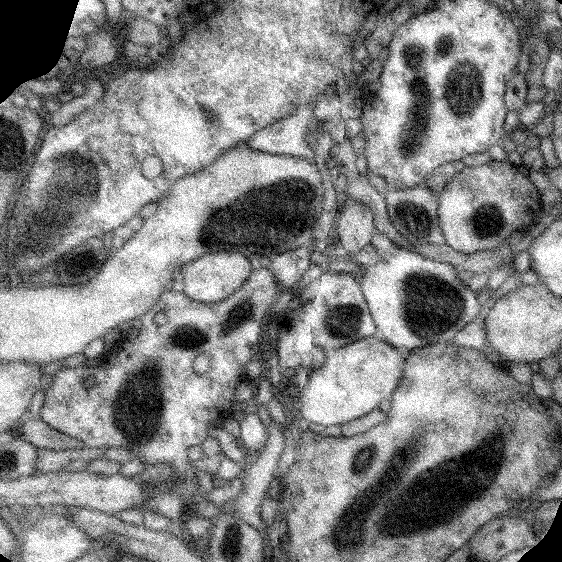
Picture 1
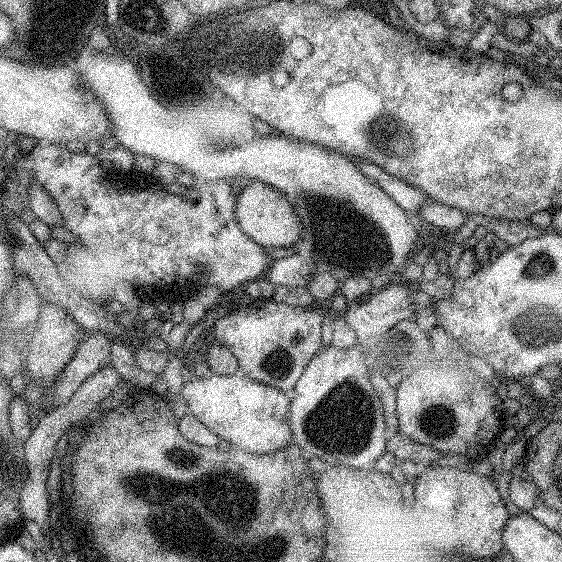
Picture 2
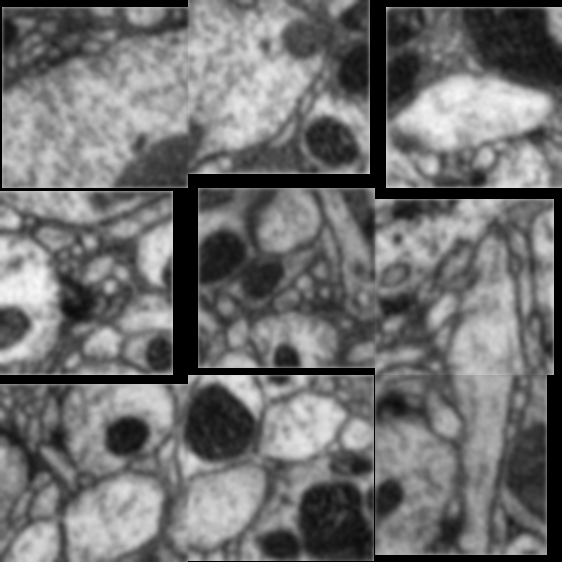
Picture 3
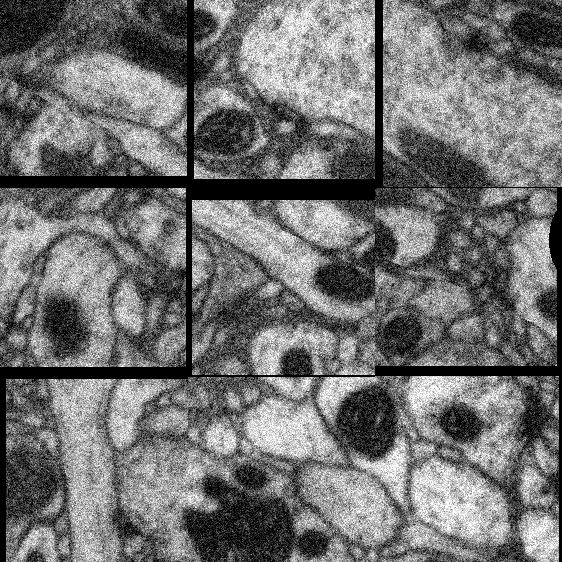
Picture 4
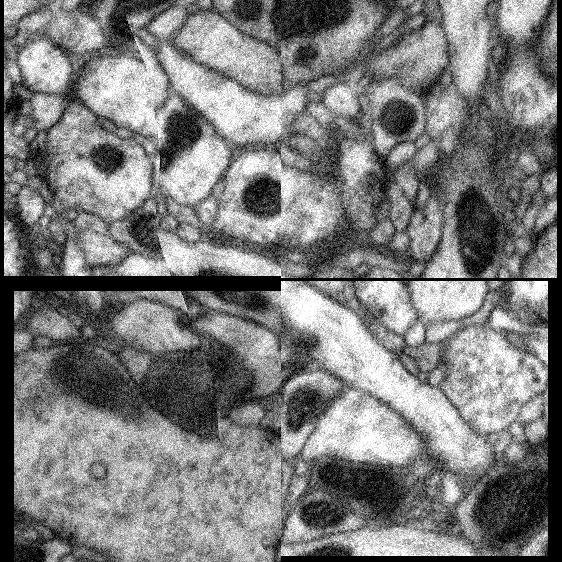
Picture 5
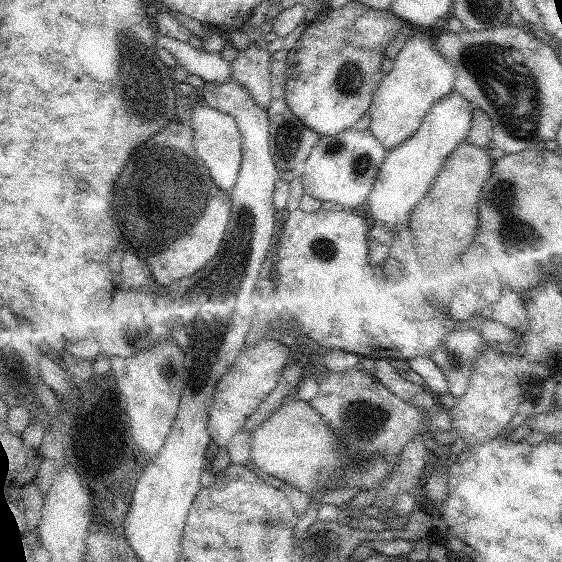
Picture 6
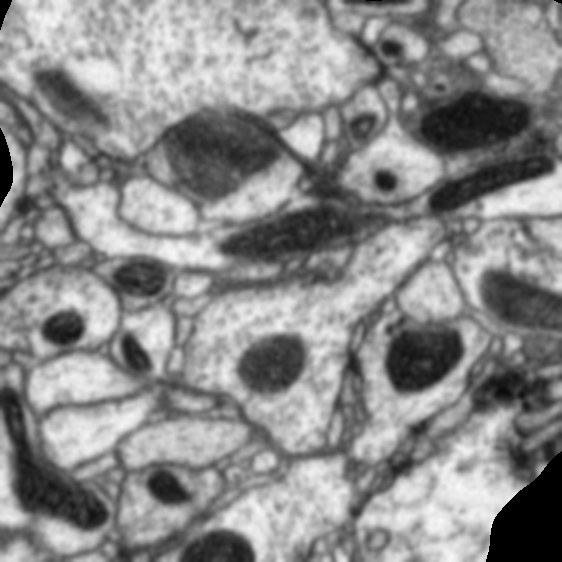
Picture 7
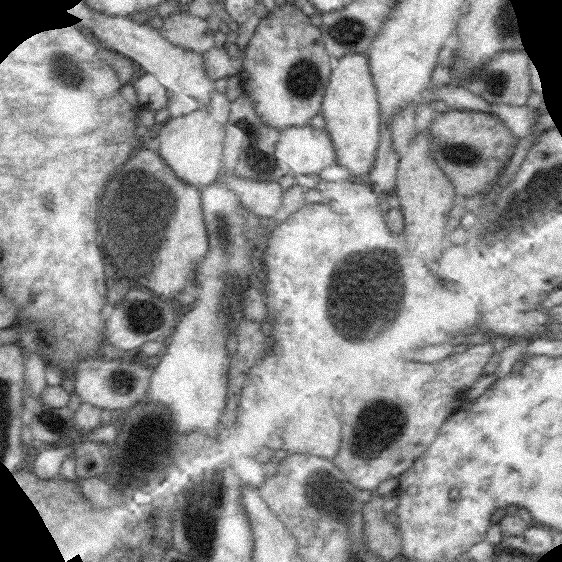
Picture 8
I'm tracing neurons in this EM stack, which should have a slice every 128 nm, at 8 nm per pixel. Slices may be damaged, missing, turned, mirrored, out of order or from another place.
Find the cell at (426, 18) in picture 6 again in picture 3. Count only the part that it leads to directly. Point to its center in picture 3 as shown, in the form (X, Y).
(33, 551)

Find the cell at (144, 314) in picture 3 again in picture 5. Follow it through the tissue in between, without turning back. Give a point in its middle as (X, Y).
(100, 249)

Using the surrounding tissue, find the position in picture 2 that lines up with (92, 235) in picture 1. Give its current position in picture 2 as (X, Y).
(222, 93)

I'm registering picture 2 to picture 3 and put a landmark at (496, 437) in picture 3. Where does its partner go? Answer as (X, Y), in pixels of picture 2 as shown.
(48, 438)

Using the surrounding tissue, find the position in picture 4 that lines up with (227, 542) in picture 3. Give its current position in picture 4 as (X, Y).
(354, 544)

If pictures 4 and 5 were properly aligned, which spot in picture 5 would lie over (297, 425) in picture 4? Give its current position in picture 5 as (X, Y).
(266, 124)

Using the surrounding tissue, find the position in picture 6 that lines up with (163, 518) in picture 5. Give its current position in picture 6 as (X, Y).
(24, 196)

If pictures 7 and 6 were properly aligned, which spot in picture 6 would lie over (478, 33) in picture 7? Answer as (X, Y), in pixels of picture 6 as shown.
(9, 407)

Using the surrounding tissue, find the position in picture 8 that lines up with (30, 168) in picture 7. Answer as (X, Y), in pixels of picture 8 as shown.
(134, 32)

